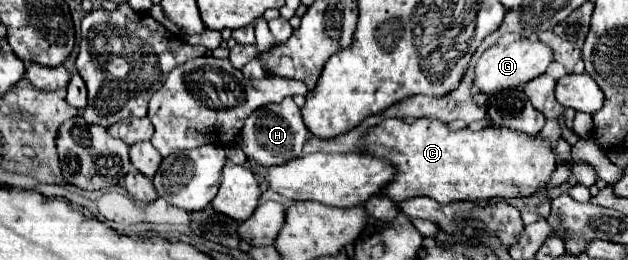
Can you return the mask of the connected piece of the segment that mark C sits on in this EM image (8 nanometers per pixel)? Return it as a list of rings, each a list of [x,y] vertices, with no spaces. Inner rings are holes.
[[[421,117],[413,123],[387,119],[365,135],[365,147],[367,153],[395,165],[397,177],[383,191],[395,203],[419,195],[437,203],[531,197],[545,191],[557,167],[551,141],[541,135],[529,137],[527,133],[495,125],[481,131],[471,131],[469,127],[453,131],[447,123],[431,117]]]

